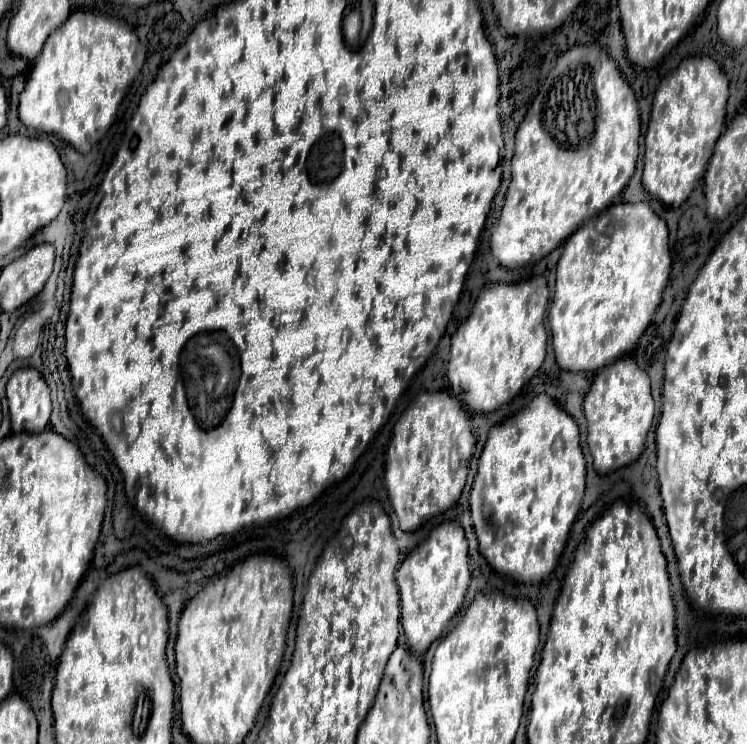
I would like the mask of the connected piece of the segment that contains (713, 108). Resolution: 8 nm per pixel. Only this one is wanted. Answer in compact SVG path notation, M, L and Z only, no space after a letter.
M689 57L661 81L655 93L651 121L645 137L643 187L651 197L663 201L667 207L679 207L689 199L691 191L695 189L695 183L703 177L705 167L713 155L713 147L725 127L727 99L729 99L729 79L725 71L709 57Z

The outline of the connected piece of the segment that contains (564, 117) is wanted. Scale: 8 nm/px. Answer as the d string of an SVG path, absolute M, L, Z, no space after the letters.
M583 45L561 55L515 133L515 155L511 161L513 177L491 235L491 251L497 263L505 269L537 263L565 243L567 235L579 229L585 219L595 217L605 211L605 207L613 205L635 173L639 135L641 115L637 99L607 51L595 45Z

